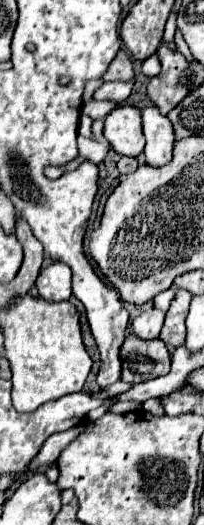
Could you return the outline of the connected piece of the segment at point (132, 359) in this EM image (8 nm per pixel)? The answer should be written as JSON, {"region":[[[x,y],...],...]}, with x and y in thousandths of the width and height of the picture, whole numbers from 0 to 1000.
{"region":[[[627,636],[588,678],[598,728],[618,731],[696,731],[833,709],[833,670],[794,648],[706,651],[657,636]]]}

